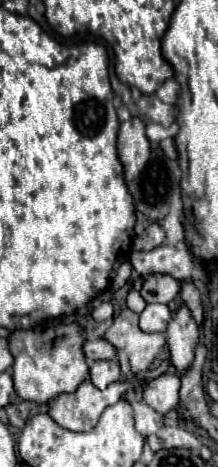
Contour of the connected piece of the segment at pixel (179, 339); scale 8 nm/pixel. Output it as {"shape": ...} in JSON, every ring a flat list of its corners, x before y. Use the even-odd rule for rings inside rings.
{"shape":[[184,306,180,312,174,314,170,326,168,326,168,352,170,362,178,370,180,376,184,376,192,362,194,362,194,348,198,344,198,326,194,324,188,308]]}

